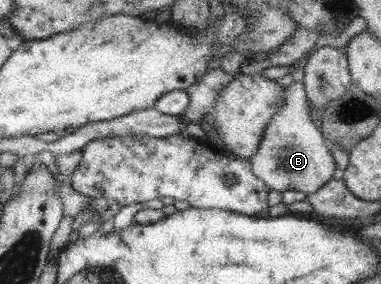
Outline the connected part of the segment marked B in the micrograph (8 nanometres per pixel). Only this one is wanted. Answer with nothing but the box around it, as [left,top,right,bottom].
[247,81,335,193]

